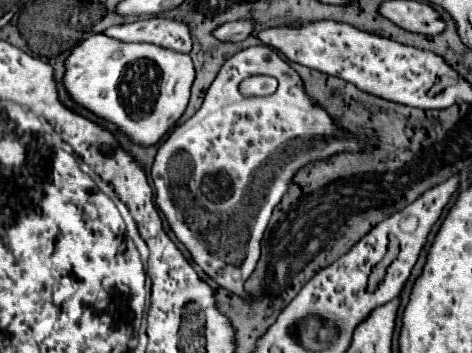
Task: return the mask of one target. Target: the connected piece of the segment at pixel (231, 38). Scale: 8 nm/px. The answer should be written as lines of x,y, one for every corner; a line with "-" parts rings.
239,20
239,22
227,22
215,28
213,36
221,42
241,42
251,34
251,30
253,30
251,20

